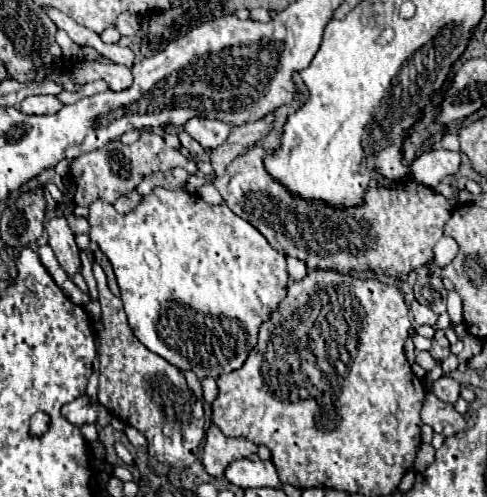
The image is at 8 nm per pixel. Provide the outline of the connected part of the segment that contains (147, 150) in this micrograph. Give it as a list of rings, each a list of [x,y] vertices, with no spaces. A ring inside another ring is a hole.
[[[143,130],[139,140],[133,142],[131,146],[123,144],[121,140],[111,140],[109,144],[105,144],[103,148],[97,148],[89,154],[81,154],[77,156],[71,164],[69,164],[69,170],[71,170],[71,176],[75,180],[75,204],[79,206],[89,206],[91,202],[95,202],[97,198],[103,198],[107,200],[109,204],[113,204],[121,194],[127,194],[131,190],[137,188],[137,184],[151,172],[165,172],[165,170],[171,170],[175,166],[183,166],[187,168],[189,174],[195,174],[197,172],[197,166],[195,162],[191,162],[189,158],[185,158],[179,150],[173,150],[173,148],[167,148],[165,146],[165,140],[149,130]]]

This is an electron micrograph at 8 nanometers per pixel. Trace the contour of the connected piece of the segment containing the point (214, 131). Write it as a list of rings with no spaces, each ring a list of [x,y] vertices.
[[[191,118],[185,124],[185,132],[193,136],[205,150],[221,146],[229,136],[231,126],[221,120],[209,120],[209,118]]]

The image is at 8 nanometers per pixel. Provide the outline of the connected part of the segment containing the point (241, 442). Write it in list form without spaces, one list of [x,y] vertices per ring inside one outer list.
[[[211,426],[205,436],[205,448],[203,448],[203,468],[213,478],[223,478],[225,468],[241,458],[247,458],[257,452],[257,446],[245,438],[227,438],[217,430],[217,426]]]

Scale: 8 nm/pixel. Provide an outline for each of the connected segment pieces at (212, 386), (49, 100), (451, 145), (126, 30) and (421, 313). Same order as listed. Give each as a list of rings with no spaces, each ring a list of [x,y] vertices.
[[[201,378],[201,390],[203,390],[203,396],[205,396],[205,402],[213,402],[213,398],[217,396],[217,384],[213,378]]]
[[[27,96],[21,104],[19,110],[23,114],[55,114],[61,108],[55,96]]]
[[[445,134],[433,148],[445,148],[445,150],[459,150],[459,140],[457,134]]]
[[[121,12],[117,22],[115,22],[117,30],[121,32],[121,36],[135,36],[137,28],[139,28],[139,22],[137,22],[137,16],[131,14],[131,12]]]
[[[413,302],[411,304],[411,310],[413,310],[415,324],[429,324],[429,326],[435,326],[437,324],[437,314],[431,308],[421,306],[419,302]]]

